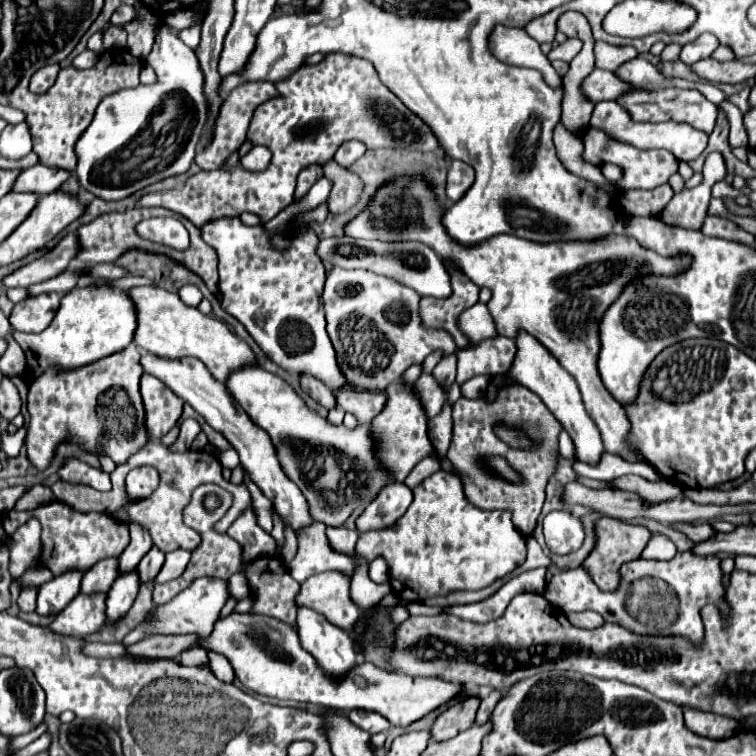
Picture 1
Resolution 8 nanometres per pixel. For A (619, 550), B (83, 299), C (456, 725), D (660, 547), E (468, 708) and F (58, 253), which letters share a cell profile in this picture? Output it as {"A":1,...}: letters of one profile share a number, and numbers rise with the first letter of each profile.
{"A":1,"B":2,"C":3,"D":4,"E":3,"F":5}

